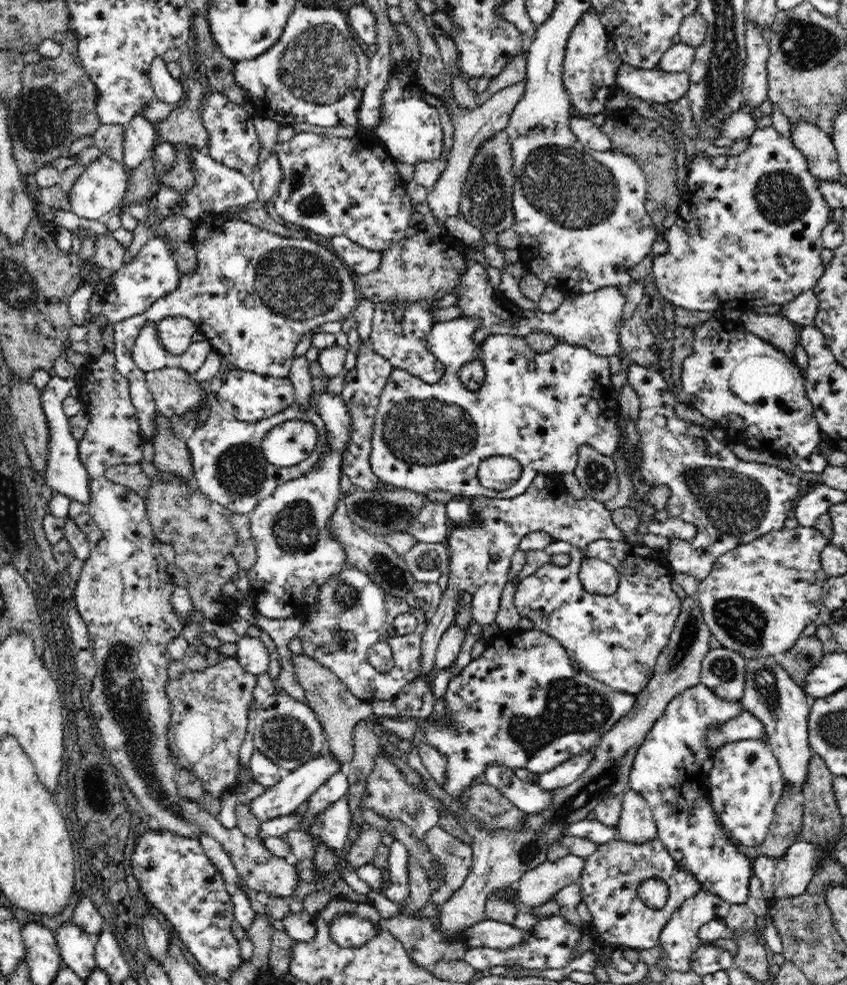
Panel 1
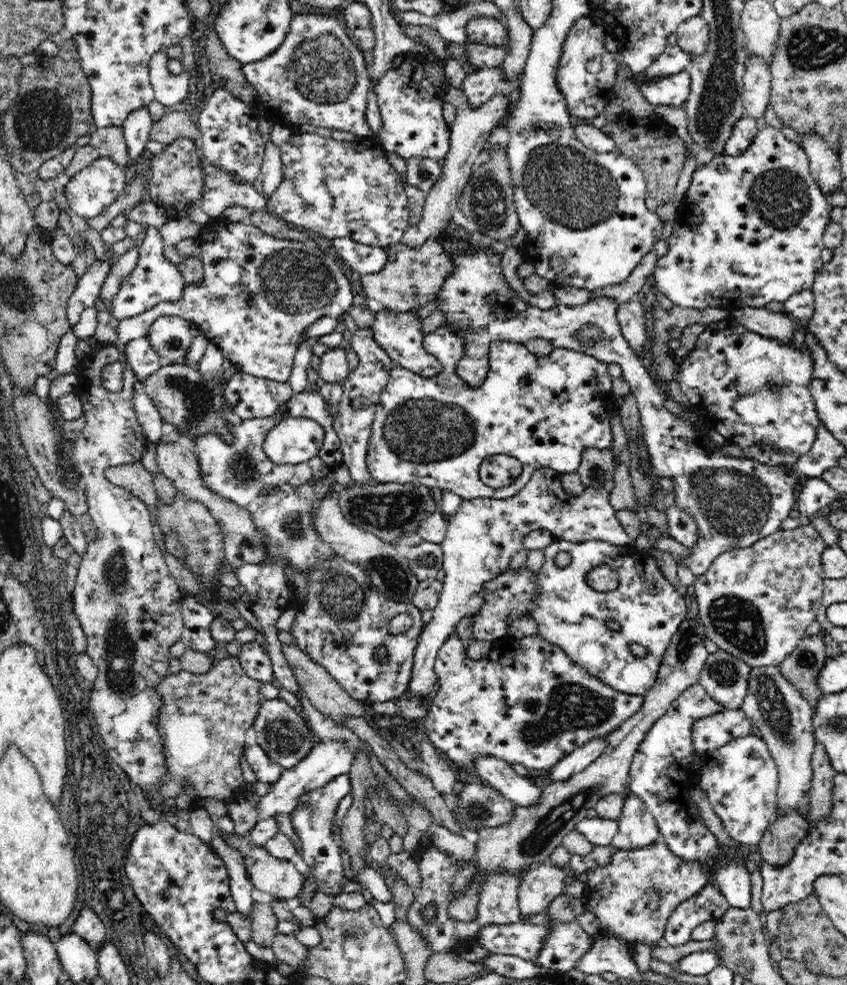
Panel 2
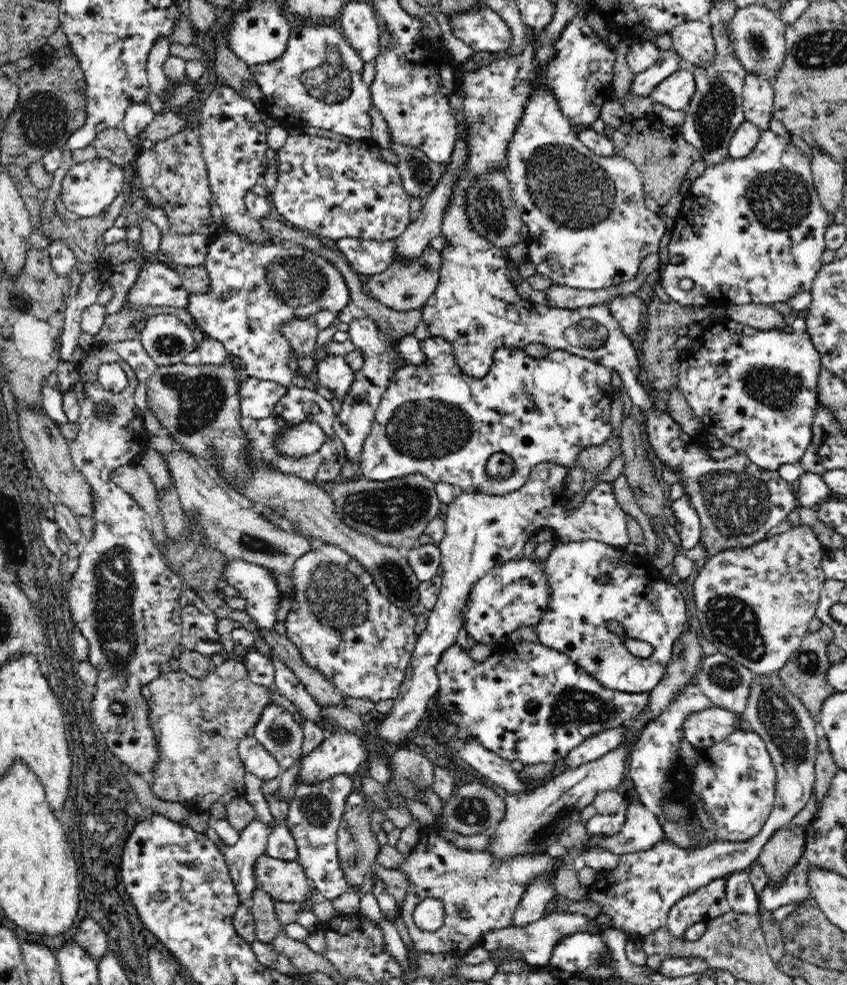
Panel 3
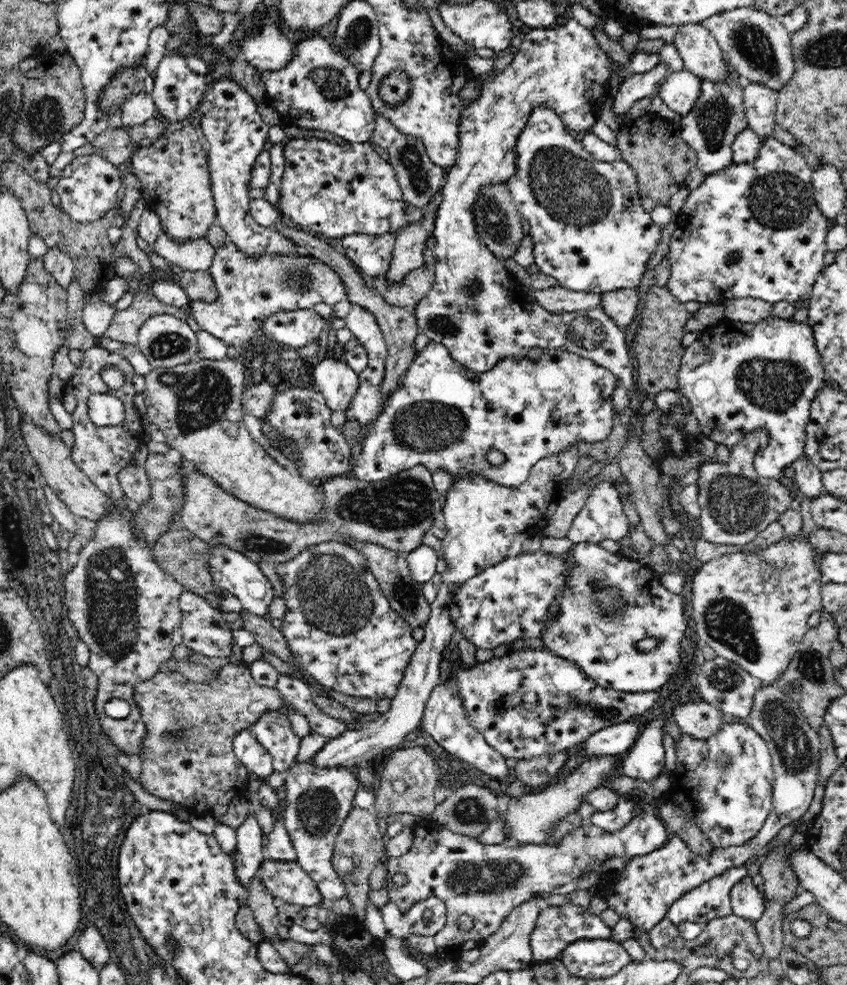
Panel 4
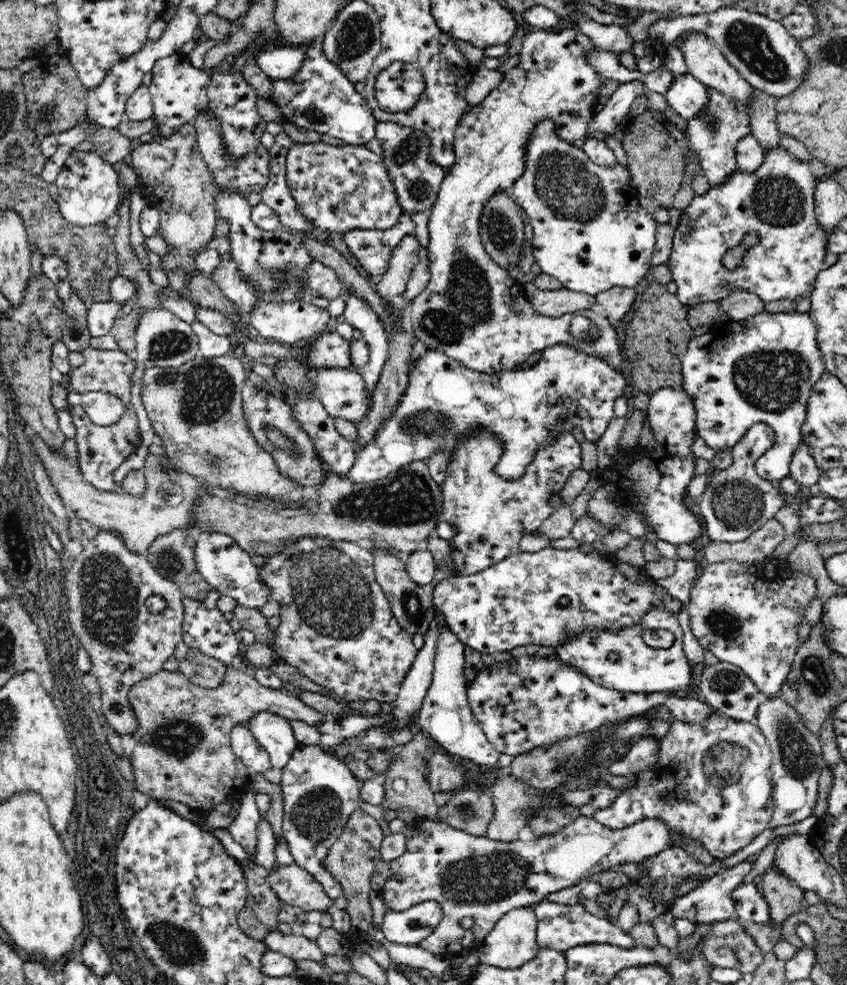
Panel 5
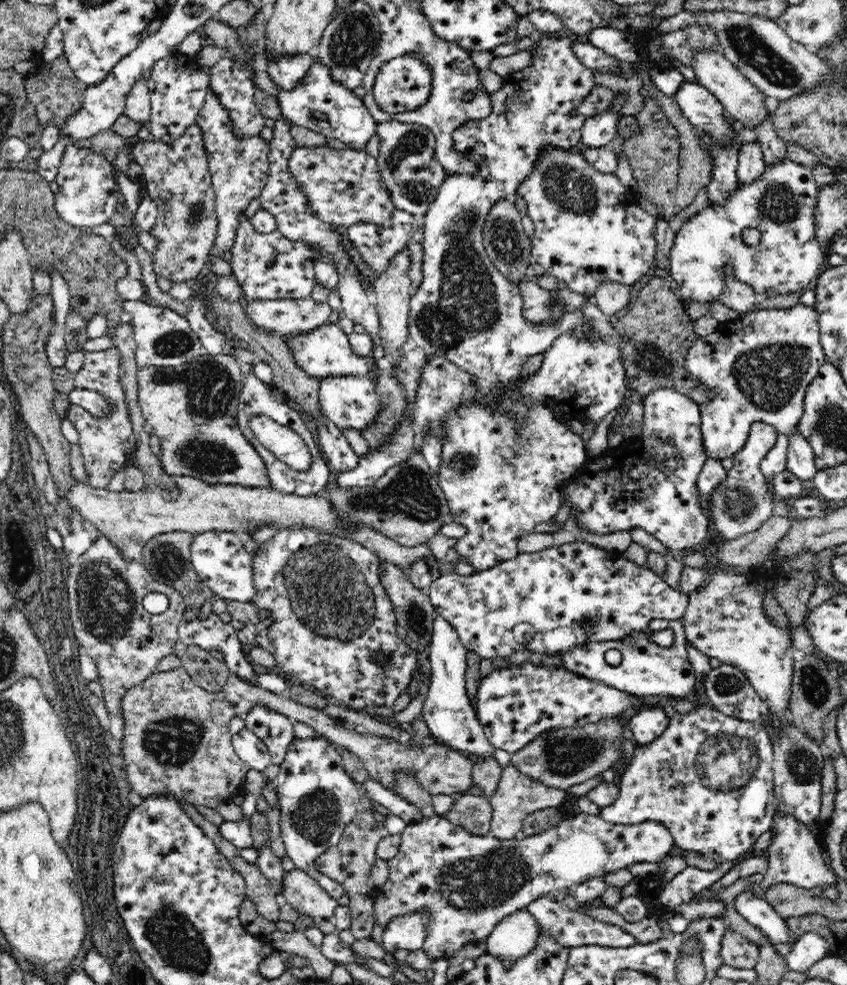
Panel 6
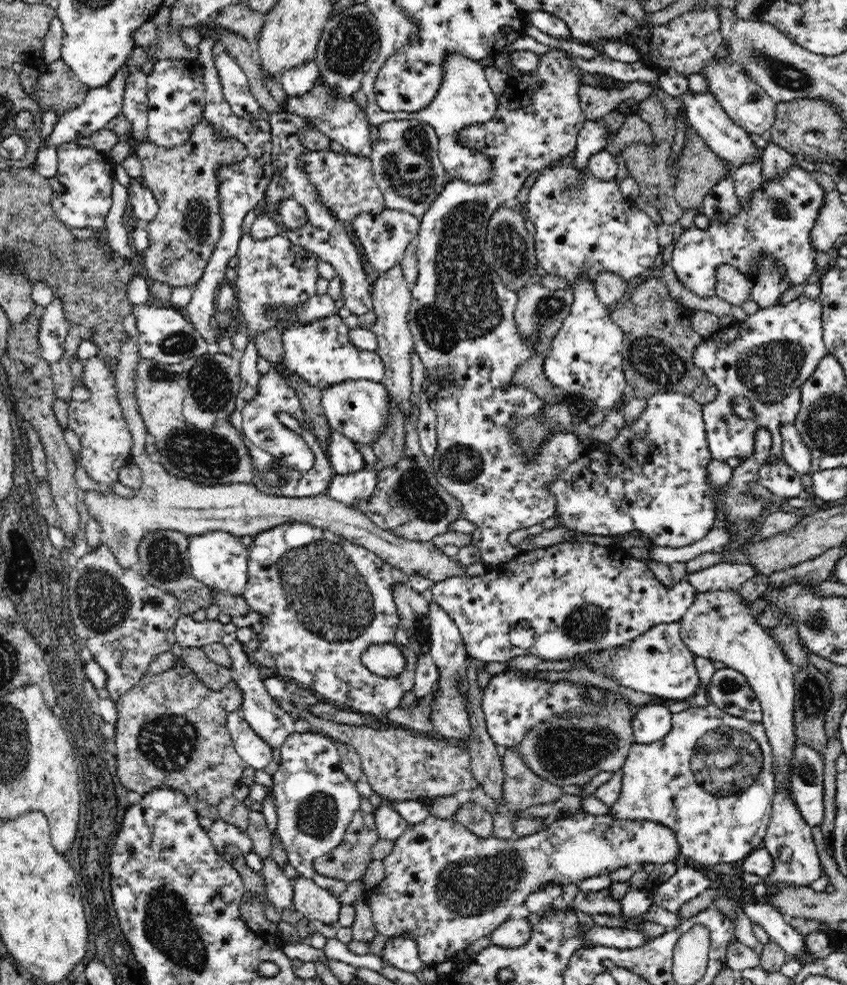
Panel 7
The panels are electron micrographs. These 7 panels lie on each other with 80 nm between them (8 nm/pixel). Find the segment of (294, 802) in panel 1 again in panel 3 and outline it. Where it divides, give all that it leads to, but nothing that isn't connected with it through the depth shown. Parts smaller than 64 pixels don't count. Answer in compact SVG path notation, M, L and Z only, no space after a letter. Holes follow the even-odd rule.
M348 731L330 735L300 763L299 782L314 784L334 774L353 775L368 758L363 738Z

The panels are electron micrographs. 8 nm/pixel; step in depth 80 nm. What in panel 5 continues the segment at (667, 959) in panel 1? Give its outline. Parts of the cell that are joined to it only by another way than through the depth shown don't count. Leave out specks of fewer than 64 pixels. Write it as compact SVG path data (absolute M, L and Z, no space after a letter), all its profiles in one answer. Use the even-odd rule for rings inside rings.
M748 861L740 862L736 866L724 868L720 873L706 879L702 884L698 885L694 890L688 894L677 898L670 906L669 910L676 919L685 919L693 922L696 926L708 925L710 922L726 921L736 915L734 902L732 901L732 891L740 885L744 877L750 869L752 863Z

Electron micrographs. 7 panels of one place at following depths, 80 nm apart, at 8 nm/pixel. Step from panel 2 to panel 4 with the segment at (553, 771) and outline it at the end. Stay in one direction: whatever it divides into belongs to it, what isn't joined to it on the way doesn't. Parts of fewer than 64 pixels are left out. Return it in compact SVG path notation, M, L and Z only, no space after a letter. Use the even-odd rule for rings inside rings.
M634 720L614 724L589 736L579 750L581 756L587 758L601 757L604 755L620 755L635 743L638 738L638 723Z

